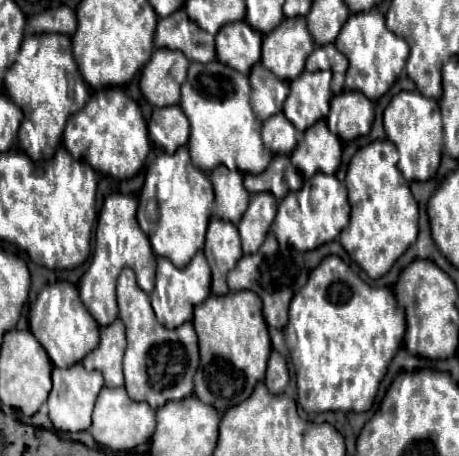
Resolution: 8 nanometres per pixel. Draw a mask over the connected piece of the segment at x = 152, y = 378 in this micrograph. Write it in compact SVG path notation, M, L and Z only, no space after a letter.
M123 268L117 280L117 304L119 318L127 328L127 350L123 358L125 388L131 400L143 400L151 408L161 408L171 400L181 400L193 394L193 376L199 366L199 348L193 324L181 324L177 330L163 328L145 294L137 282L131 268Z

